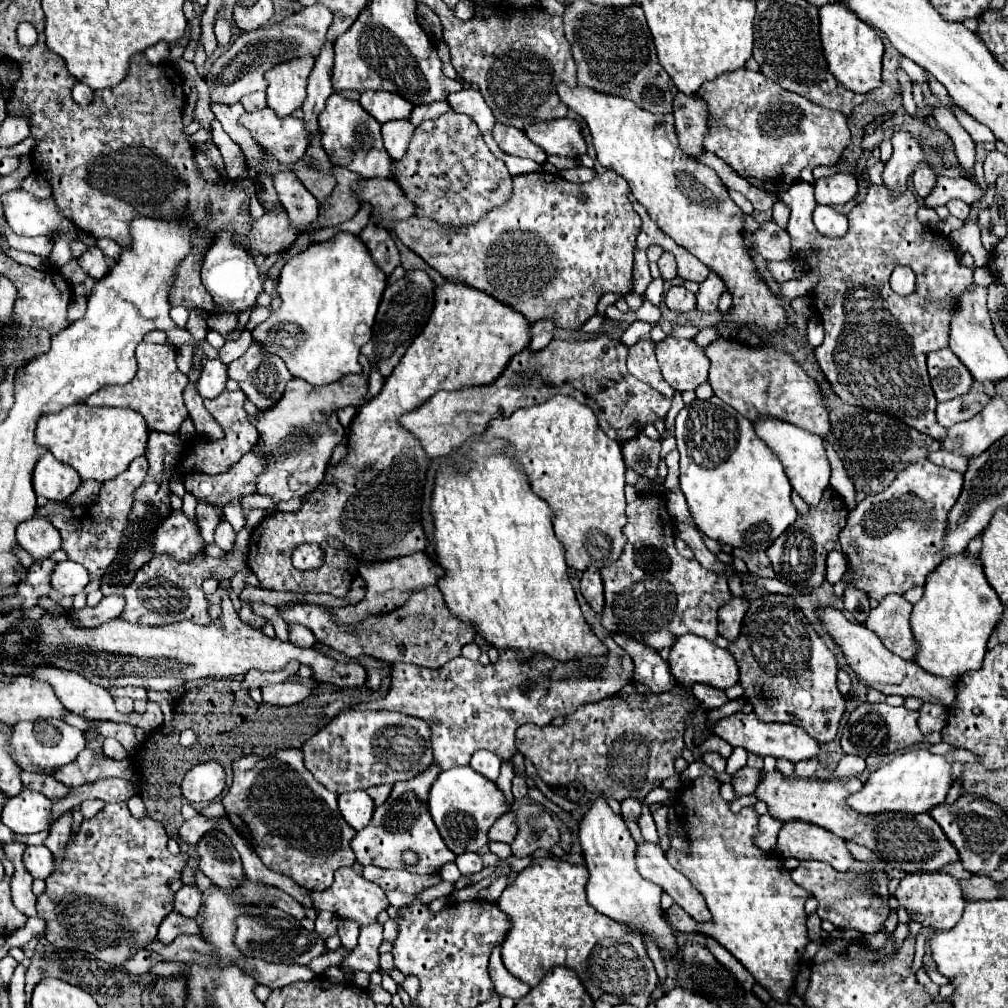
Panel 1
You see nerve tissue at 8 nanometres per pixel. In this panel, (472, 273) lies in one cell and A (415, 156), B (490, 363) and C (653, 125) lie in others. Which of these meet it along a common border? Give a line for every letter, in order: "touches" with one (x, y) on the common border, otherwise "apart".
A: touches (473, 222)
B: touches (491, 297)
C: touches (634, 245)

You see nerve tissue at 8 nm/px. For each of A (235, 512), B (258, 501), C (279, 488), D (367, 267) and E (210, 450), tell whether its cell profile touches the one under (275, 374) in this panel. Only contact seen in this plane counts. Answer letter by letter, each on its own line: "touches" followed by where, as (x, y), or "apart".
A: apart
B: apart
C: touches (279, 398)
D: touches (275, 354)
E: touches (243, 392)

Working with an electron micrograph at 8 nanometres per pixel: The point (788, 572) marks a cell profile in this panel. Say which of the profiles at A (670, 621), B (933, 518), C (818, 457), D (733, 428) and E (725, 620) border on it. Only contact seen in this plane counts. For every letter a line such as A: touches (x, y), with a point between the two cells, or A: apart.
A: apart
B: touches (844, 525)
C: touches (821, 497)
D: touches (782, 533)
E: apart

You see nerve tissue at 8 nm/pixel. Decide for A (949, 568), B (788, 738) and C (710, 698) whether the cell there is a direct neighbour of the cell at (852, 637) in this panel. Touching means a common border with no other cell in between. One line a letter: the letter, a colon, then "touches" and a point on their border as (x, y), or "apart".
A: touches (932, 673)
B: apart
C: apart

